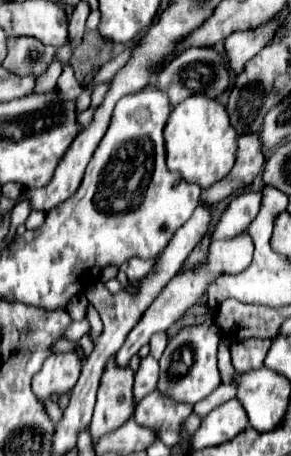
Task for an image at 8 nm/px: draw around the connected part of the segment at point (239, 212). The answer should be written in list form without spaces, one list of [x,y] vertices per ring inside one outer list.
[[[241,193],[237,195],[231,205],[223,211],[215,231],[213,239],[231,239],[239,235],[259,213],[263,195],[261,193]]]

